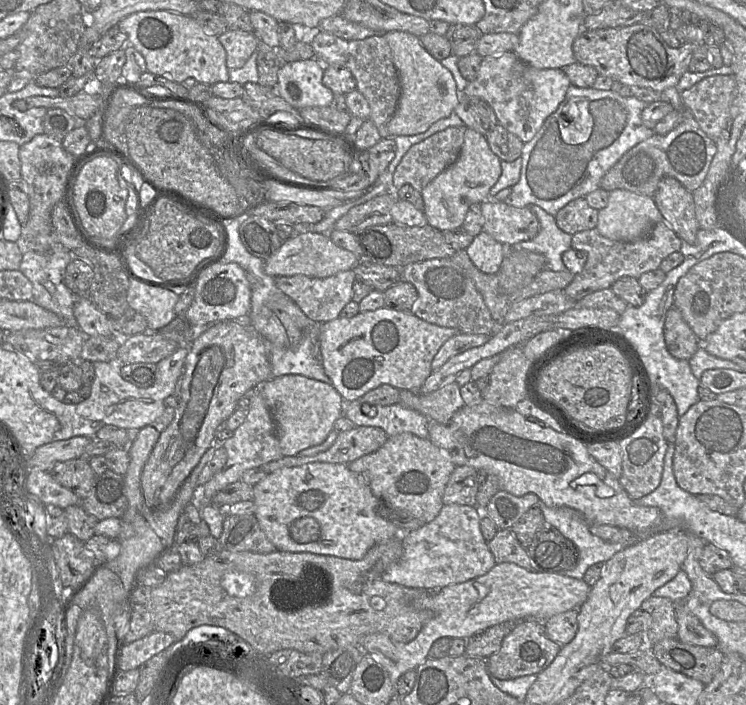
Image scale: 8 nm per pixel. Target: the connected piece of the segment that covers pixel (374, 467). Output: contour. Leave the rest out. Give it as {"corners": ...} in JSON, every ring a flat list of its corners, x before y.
{"corners":[[401,433,388,437,385,444,375,452,364,455,349,463,348,468,365,479,372,493,382,501,382,508,387,518,400,527,400,535,410,532,433,521,444,506,442,497,455,465,448,456,429,438,420,438,411,433]]}

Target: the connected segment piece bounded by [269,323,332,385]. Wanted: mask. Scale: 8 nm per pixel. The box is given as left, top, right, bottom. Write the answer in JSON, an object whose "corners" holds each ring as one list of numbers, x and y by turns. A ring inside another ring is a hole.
{"corners":[[320,324,309,325,302,342,297,347,281,348,269,345,272,377,295,374,332,385,332,380,322,365]]}

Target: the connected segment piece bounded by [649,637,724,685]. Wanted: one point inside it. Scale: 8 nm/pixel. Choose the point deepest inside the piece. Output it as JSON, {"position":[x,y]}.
{"position":[701,663]}

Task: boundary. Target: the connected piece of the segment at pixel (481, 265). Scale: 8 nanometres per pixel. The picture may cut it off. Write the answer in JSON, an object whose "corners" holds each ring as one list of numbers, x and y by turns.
{"corners":[[482,231,474,237,466,252,478,270,485,274,497,274,507,247]]}

